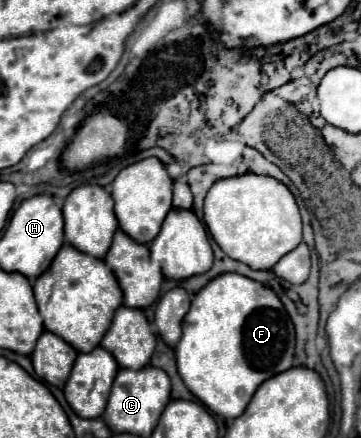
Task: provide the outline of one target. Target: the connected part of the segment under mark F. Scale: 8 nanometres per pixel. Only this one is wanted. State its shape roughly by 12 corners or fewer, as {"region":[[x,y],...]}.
{"region":[[229,272],[193,296],[175,356],[237,418],[293,366],[271,288]]}

